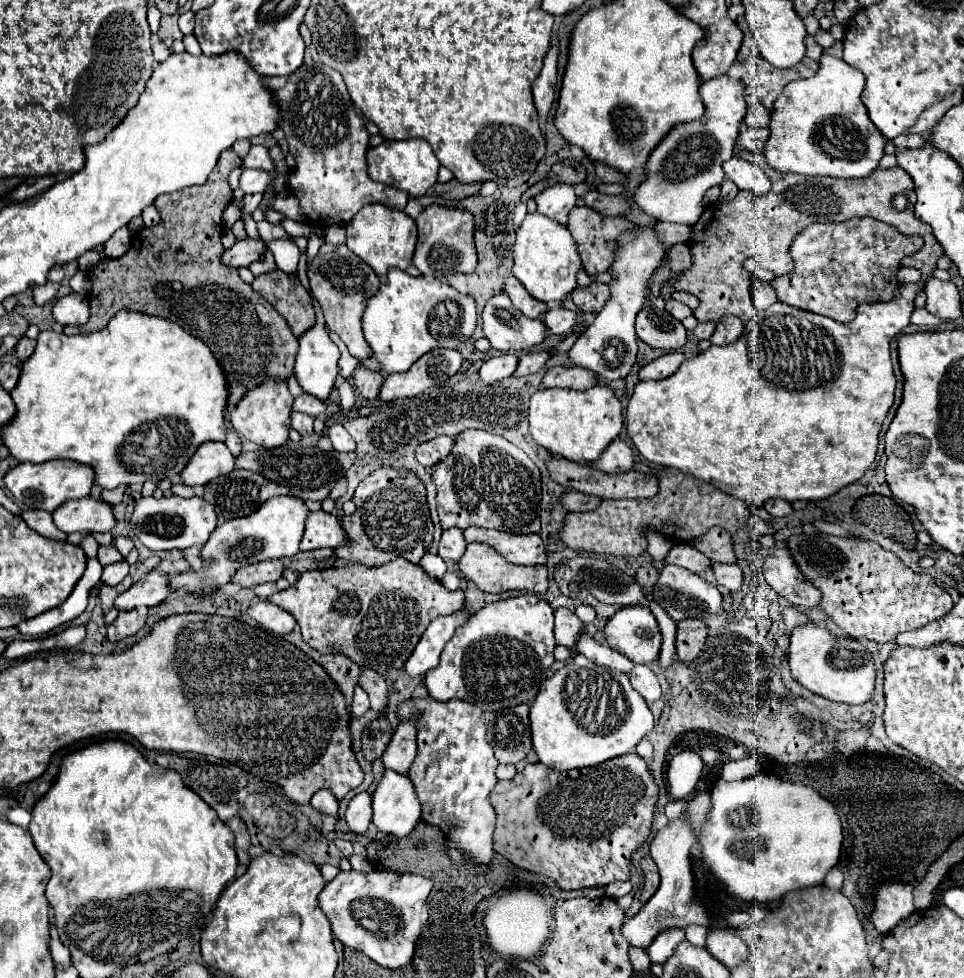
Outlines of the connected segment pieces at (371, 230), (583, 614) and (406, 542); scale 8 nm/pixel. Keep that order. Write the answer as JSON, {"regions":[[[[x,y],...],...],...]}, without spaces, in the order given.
{"regions":[[[[368,204],[366,208],[360,208],[345,227],[347,247],[360,256],[378,276],[386,276],[388,268],[392,266],[406,270],[406,266],[412,262],[416,246],[416,222],[406,212],[390,210],[384,204]]],[[[580,604],[580,606],[576,606],[576,616],[584,622],[584,624],[590,624],[590,622],[594,622],[594,618],[596,618],[596,612],[594,612],[594,608],[592,606],[588,606],[588,604]]],[[[378,468],[372,474],[368,474],[356,488],[352,502],[356,504],[356,512],[352,516],[342,518],[342,528],[346,532],[346,542],[336,548],[336,556],[352,562],[360,562],[364,566],[382,566],[398,556],[406,558],[412,564],[418,564],[422,556],[428,552],[432,544],[432,534],[434,534],[434,524],[430,520],[428,504],[426,504],[426,488],[422,480],[414,472],[398,470],[398,468]]]]}

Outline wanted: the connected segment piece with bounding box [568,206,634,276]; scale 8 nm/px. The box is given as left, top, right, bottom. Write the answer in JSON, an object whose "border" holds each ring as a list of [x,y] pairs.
{"border":[[[574,206],[572,212],[570,212],[570,224],[568,224],[568,230],[570,230],[572,238],[578,244],[582,266],[586,268],[586,272],[590,276],[596,276],[596,274],[602,274],[602,272],[610,270],[610,266],[614,264],[614,250],[616,250],[620,234],[628,232],[632,228],[634,228],[634,224],[630,220],[602,216],[600,212],[596,212],[590,206]]]}

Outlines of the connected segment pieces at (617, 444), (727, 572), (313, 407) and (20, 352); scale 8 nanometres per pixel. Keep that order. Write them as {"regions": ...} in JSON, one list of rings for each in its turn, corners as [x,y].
{"regions":[[[[616,438],[610,448],[606,448],[606,452],[602,454],[602,458],[598,462],[592,464],[594,468],[606,472],[606,474],[618,474],[618,472],[628,472],[632,470],[634,466],[634,454],[632,454],[632,448]]],[[[714,564],[712,568],[718,586],[724,586],[730,592],[738,592],[742,588],[742,570],[736,564]]],[[[300,394],[294,404],[292,404],[294,410],[298,412],[304,412],[304,414],[310,414],[310,416],[322,416],[324,410],[326,410],[326,404],[310,394]]],[[[22,338],[20,342],[18,342],[18,346],[16,346],[16,358],[20,360],[20,362],[24,362],[24,360],[28,360],[30,356],[32,356],[32,352],[34,352],[34,346],[36,346],[36,340],[28,340],[28,338]]]]}

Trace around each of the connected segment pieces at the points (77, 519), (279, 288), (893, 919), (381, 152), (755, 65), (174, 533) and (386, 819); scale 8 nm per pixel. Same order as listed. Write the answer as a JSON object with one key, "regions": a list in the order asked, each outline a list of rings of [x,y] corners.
{"regions":[[[[86,496],[82,500],[70,500],[56,508],[52,514],[54,524],[64,534],[72,532],[110,532],[116,526],[112,504]]],[[[276,270],[272,274],[256,276],[252,282],[252,290],[260,294],[270,306],[286,318],[292,334],[300,338],[306,330],[316,324],[312,298],[306,288],[300,284],[298,276]]],[[[888,880],[876,890],[876,908],[872,922],[880,932],[892,930],[900,920],[906,920],[914,912],[912,888],[898,880]]],[[[402,140],[402,142],[382,142],[376,148],[370,148],[366,154],[368,160],[368,176],[376,182],[400,188],[410,196],[424,196],[428,188],[436,184],[438,178],[438,160],[424,140]]],[[[758,50],[752,52],[752,56],[744,62],[744,66],[746,66],[746,76],[742,80],[744,80],[746,88],[750,88],[770,112],[774,108],[774,100],[782,94],[782,88],[788,82],[814,76],[818,70],[818,62],[812,58],[804,58],[802,62],[798,62],[798,66],[794,66],[790,70],[780,70],[780,68],[770,66],[758,54]]],[[[170,496],[170,498],[140,498],[132,516],[132,524],[134,524],[134,532],[140,538],[140,542],[144,546],[148,546],[150,550],[184,550],[190,546],[202,546],[206,544],[208,536],[212,534],[212,530],[216,528],[216,512],[214,506],[200,498],[200,496],[192,496],[192,498],[180,498],[180,496]]],[[[386,770],[374,790],[372,824],[386,834],[406,836],[422,820],[422,808],[414,784],[406,776]]]]}

